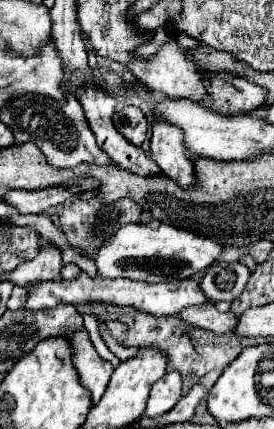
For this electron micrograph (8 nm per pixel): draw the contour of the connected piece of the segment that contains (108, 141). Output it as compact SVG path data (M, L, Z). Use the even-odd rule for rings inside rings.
M80 88L80 92L76 92L76 98L84 108L88 124L90 124L100 148L110 156L110 160L114 164L118 164L118 166L122 166L122 168L126 168L134 174L140 174L140 176L152 176L152 174L160 172L156 162L152 158L148 158L140 146L128 144L128 140L124 140L124 136L120 136L120 132L116 132L116 128L112 124L112 114L114 114L114 108L116 108L116 100L112 96L108 96L106 92L96 92L96 88Z

